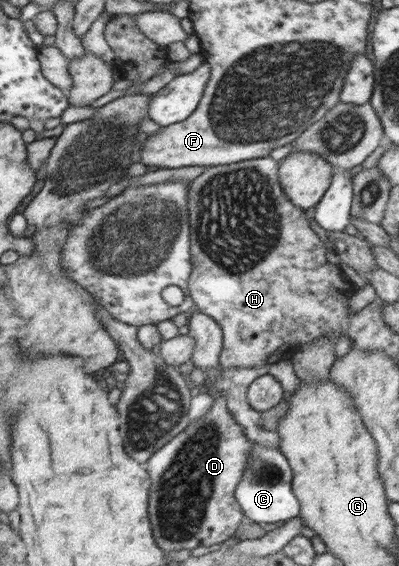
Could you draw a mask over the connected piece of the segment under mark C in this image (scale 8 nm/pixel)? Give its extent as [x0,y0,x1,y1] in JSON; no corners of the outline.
[235,443,299,522]

